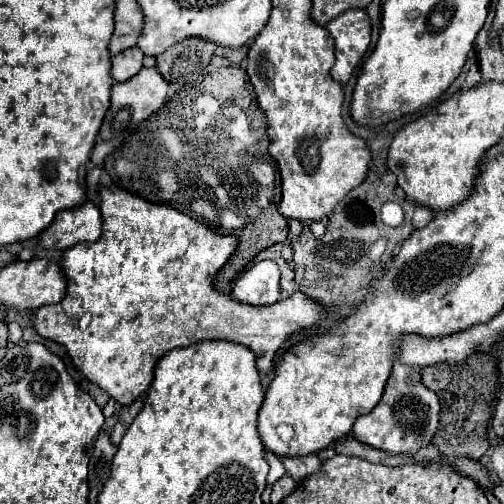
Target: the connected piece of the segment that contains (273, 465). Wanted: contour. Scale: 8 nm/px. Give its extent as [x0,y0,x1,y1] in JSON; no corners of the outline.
[266,450,286,484]

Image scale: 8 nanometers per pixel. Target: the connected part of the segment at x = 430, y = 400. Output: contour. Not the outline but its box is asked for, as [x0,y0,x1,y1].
[352,362,440,454]

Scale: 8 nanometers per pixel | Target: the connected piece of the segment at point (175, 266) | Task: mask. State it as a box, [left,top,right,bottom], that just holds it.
[34,186,330,404]

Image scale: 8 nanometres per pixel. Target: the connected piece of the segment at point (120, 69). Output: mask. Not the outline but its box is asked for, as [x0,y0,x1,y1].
[110,46,144,82]

